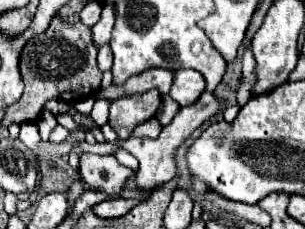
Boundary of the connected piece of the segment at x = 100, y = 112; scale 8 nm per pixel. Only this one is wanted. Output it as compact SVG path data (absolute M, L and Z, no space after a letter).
M98 99L94 103L94 109L92 109L90 117L96 123L96 127L102 127L102 125L108 123L108 107L110 107L110 101L106 101L106 99Z

